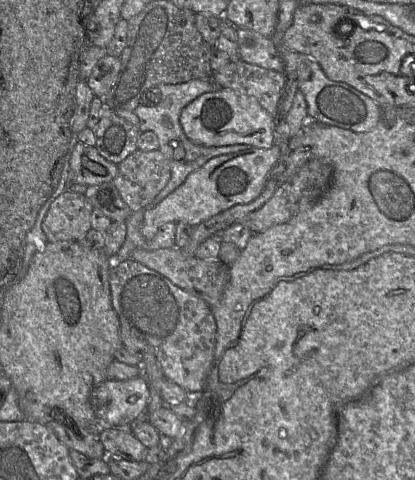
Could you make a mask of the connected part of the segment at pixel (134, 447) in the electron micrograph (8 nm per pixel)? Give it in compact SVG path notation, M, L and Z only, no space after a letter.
M103 428L98 439L109 457L131 461L145 460L148 448L127 428Z

